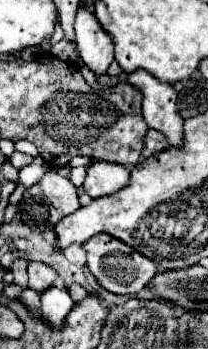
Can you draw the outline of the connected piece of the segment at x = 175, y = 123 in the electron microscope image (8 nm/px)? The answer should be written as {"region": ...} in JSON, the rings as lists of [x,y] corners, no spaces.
{"region":[[[136,70],[126,76],[126,82],[138,88],[144,96],[142,114],[150,128],[166,134],[172,146],[182,144],[182,118],[176,106],[176,92],[170,84],[156,80],[146,70]]]}

